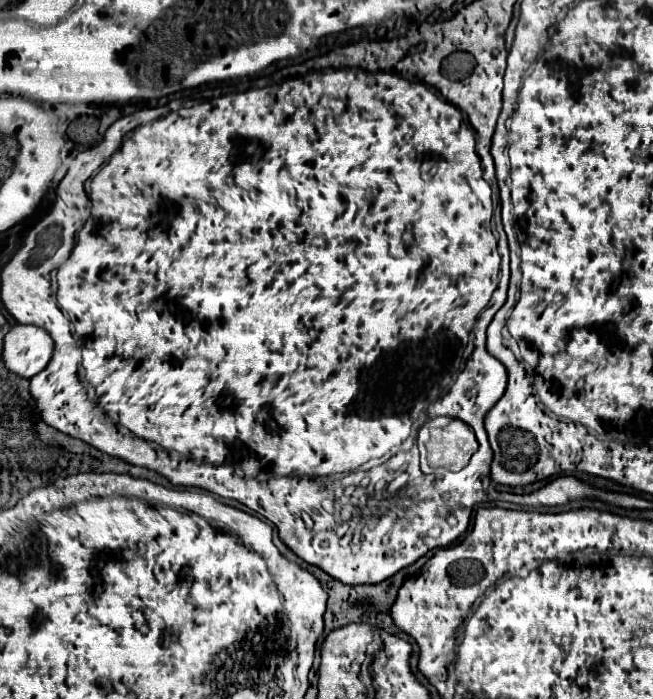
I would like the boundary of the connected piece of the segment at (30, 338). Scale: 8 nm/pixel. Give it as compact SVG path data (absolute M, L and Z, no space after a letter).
M15 325L5 335L3 359L9 371L31 379L47 367L53 355L51 335L37 325Z

